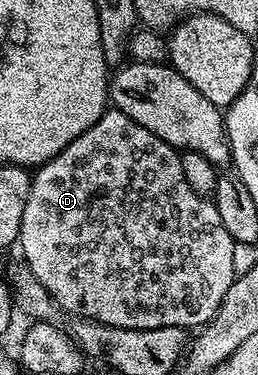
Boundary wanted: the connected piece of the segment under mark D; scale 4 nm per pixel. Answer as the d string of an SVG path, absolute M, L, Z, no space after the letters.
M115 107L109 108L100 116L98 123L94 123L94 127L90 127L82 135L78 135L78 139L74 139L74 143L67 145L61 153L54 155L54 159L50 159L32 173L32 186L30 187L30 195L26 199L26 211L22 211L22 227L18 238L18 249L24 252L23 264L27 265L28 270L38 279L38 283L42 283L42 287L46 287L46 291L50 291L50 295L56 300L56 304L60 306L61 310L68 312L69 309L70 312L76 313L72 315L80 319L106 323L110 327L130 327L131 329L179 327L179 329L191 330L192 325L196 325L195 327L207 325L208 320L218 311L218 307L222 307L222 299L226 299L226 291L230 291L232 286L230 275L234 274L235 245L236 242L233 241L229 231L226 231L223 226L222 218L218 215L218 211L215 210L213 202L207 196L196 193L194 187L190 187L190 183L186 183L186 175L182 175L182 163L180 162L178 150L173 145L167 145L162 139L158 139L158 135L154 135L154 131L134 123L134 119L130 119L130 115L126 115L122 110Z

